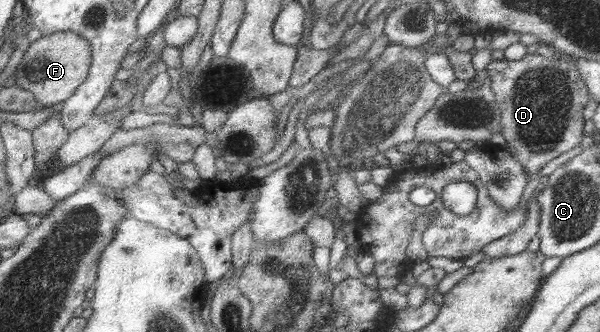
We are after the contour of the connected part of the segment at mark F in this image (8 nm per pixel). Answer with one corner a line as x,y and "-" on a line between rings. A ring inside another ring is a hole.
73,31
42,35
32,42
16,67
18,85
32,92
43,106
63,104
84,85
94,60
92,43

